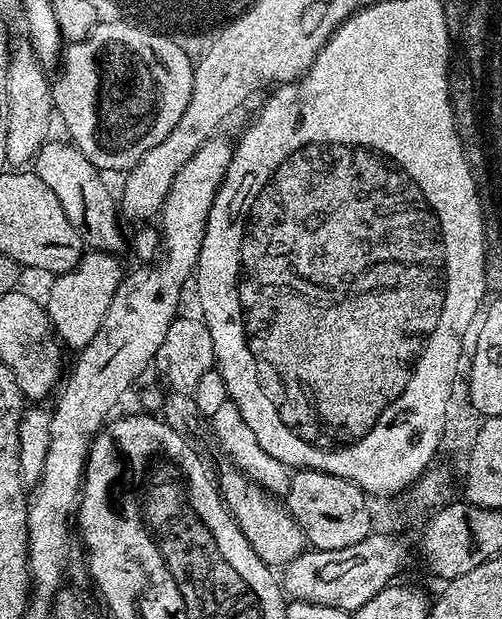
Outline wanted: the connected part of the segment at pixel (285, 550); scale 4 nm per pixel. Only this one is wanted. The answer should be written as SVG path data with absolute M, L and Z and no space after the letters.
M227 467L217 477L217 488L223 504L231 513L231 518L238 523L240 531L249 539L249 547L257 551L257 555L267 565L284 567L291 560L297 559L305 550L305 534L303 528L291 518L282 504L279 505L274 496L253 484L243 473L234 467Z

